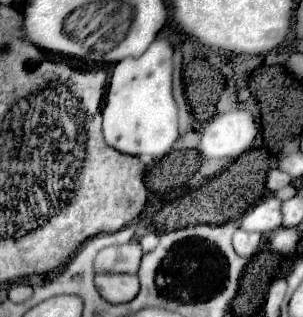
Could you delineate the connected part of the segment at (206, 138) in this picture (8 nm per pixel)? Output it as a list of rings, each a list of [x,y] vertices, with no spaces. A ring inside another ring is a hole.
[[[232,110],[216,114],[202,124],[200,154],[204,158],[230,158],[236,160],[246,150],[254,148],[260,134],[260,126],[248,110]]]

